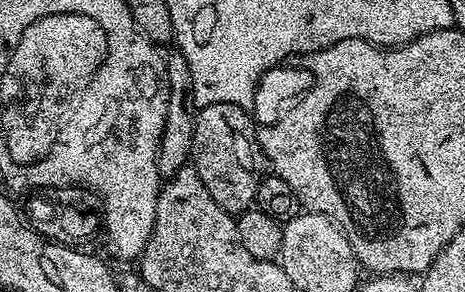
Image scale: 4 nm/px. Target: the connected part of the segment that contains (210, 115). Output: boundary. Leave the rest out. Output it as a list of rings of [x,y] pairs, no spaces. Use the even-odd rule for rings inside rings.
[[[207,104],[194,113],[195,136],[193,137],[193,153],[191,165],[195,172],[199,172],[199,180],[207,187],[207,192],[215,199],[215,204],[223,208],[228,214],[238,216],[250,209],[257,201],[257,189],[263,174],[257,169],[263,166],[263,155],[257,145],[254,127],[249,127],[250,111],[244,106],[235,104]]]

